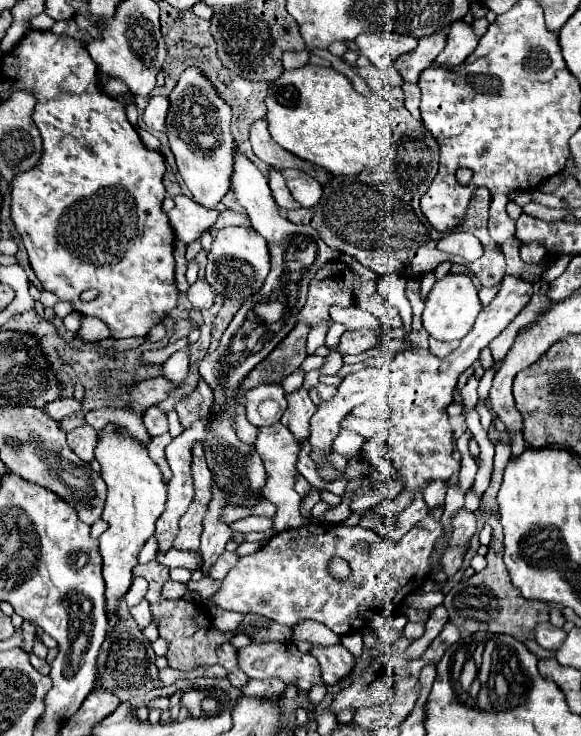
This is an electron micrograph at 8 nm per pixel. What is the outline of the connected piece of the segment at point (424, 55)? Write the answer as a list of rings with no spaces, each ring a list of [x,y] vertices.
[[[440,30],[426,38],[420,38],[418,46],[412,52],[402,54],[396,60],[396,68],[398,68],[400,76],[404,78],[404,82],[416,84],[422,70],[426,70],[434,62],[434,58],[440,54],[440,50],[444,48],[444,42],[446,42],[446,32]]]

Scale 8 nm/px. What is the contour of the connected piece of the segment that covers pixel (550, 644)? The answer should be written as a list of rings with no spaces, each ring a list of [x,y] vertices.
[[[542,622],[540,626],[534,628],[534,640],[546,648],[546,650],[554,650],[556,646],[560,646],[560,642],[564,642],[564,630],[552,626],[550,622]]]

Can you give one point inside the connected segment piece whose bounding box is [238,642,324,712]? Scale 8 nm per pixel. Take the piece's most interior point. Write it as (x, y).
(267, 660)

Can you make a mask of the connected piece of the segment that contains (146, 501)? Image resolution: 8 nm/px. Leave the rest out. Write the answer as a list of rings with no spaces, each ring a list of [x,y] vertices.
[[[108,424],[100,432],[100,442],[96,448],[96,460],[102,466],[102,480],[108,486],[108,498],[102,512],[102,518],[110,524],[110,528],[100,536],[100,554],[104,558],[104,582],[106,582],[106,616],[108,616],[108,632],[106,642],[100,648],[96,670],[98,670],[98,686],[100,676],[106,666],[108,650],[110,650],[110,636],[114,626],[120,622],[118,610],[128,586],[132,584],[132,570],[138,564],[138,552],[142,550],[144,542],[154,534],[154,524],[164,510],[166,504],[166,482],[162,480],[162,472],[150,460],[144,446],[140,446],[130,436],[120,436],[116,424]]]

